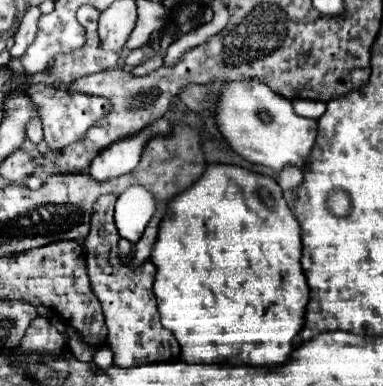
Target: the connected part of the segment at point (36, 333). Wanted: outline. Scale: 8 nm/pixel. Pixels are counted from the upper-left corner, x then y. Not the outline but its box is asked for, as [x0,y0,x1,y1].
[20,318,66,354]

